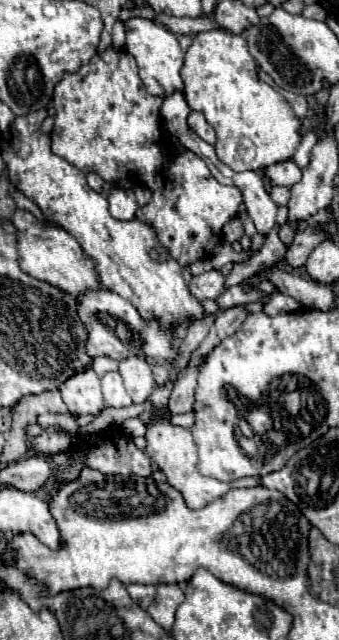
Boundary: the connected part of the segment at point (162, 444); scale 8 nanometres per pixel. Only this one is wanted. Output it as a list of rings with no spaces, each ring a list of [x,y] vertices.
[[[152,408],[152,418],[146,424],[146,454],[156,462],[156,466],[166,474],[168,484],[172,488],[176,488],[186,504],[190,508],[202,508],[208,502],[212,502],[214,498],[220,498],[222,494],[226,494],[230,488],[248,488],[254,486],[258,482],[258,478],[240,478],[234,482],[220,482],[216,478],[206,478],[202,474],[198,474],[196,470],[196,444],[194,444],[194,436],[188,428],[182,426],[174,426],[170,422],[170,410],[166,408]]]

